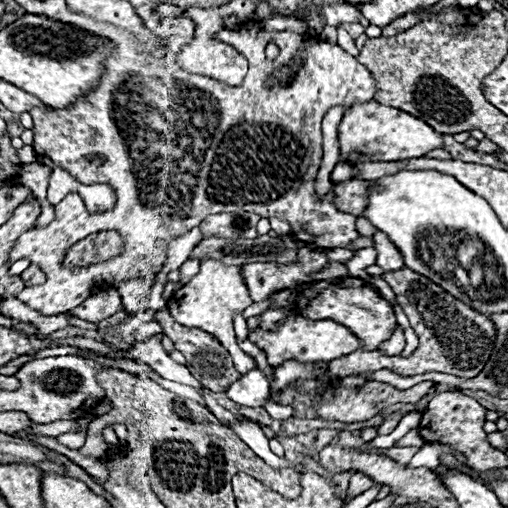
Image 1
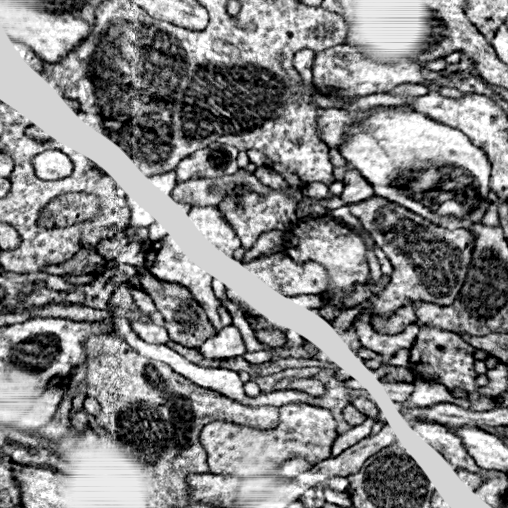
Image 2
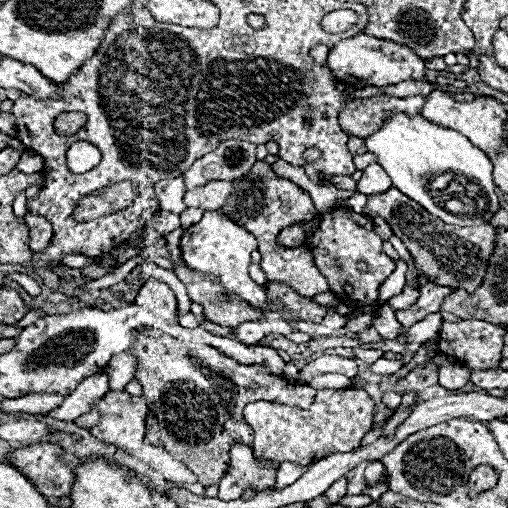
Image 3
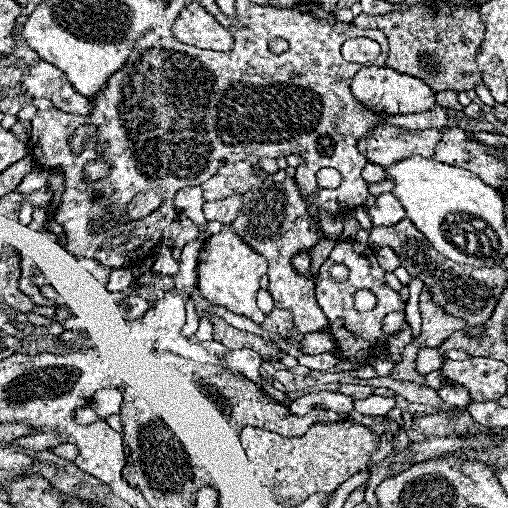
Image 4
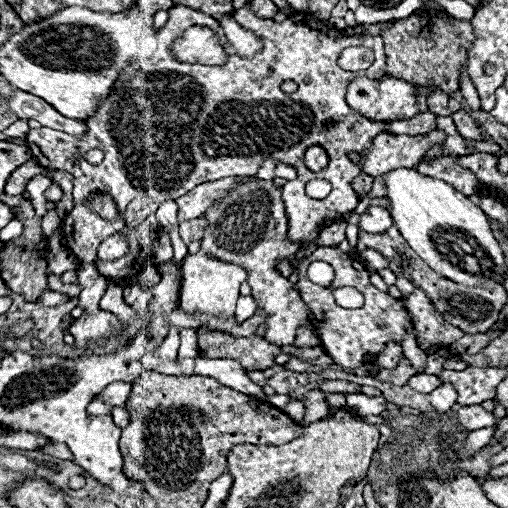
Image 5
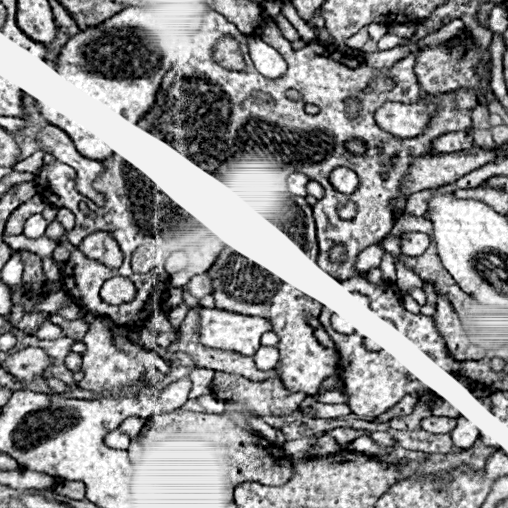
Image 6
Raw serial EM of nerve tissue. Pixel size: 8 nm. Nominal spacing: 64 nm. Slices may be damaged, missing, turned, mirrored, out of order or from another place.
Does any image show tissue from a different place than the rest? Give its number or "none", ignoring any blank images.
none

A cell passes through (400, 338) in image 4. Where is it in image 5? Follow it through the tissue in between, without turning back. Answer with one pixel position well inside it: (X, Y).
(388, 360)

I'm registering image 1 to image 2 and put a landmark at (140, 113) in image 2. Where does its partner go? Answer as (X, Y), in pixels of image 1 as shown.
(171, 167)

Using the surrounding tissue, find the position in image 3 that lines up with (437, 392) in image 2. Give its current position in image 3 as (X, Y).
(461, 381)

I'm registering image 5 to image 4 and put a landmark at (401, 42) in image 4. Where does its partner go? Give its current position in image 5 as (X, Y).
(395, 50)

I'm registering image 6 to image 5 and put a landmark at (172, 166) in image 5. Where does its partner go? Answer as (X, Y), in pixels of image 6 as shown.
(181, 215)

